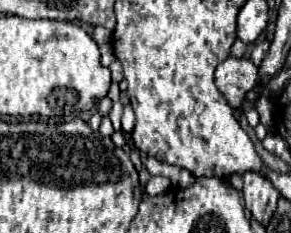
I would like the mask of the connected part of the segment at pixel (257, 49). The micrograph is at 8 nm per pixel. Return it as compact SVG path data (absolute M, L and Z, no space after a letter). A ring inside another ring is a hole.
M266 40L254 46L254 50L252 50L252 62L254 62L256 66L262 64L262 60L264 60L266 54L268 54L268 48L270 48L270 42L266 42Z

